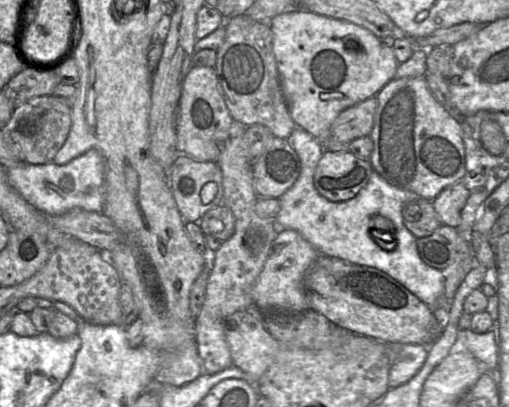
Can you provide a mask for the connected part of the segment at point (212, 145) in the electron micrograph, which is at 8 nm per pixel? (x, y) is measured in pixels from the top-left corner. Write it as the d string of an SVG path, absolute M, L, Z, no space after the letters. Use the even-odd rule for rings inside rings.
M192 66L182 85L177 117L177 150L197 161L216 162L219 141L224 141L234 122L220 91L215 68Z

